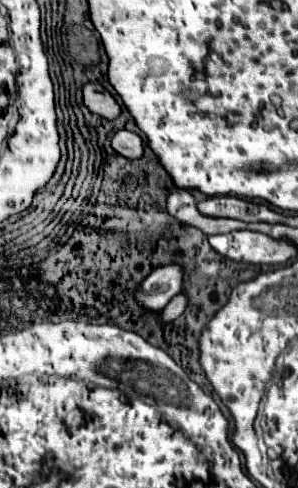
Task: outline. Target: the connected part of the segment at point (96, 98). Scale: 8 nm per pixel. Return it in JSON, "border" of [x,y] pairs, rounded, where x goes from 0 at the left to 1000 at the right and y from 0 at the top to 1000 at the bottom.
{"border":[[[289,170],[282,174],[282,215],[302,227],[315,227],[336,240],[369,244],[369,248],[383,248],[409,232],[409,219],[396,215],[396,207],[383,203],[383,195],[369,195],[356,186],[356,178],[342,170]]]}

